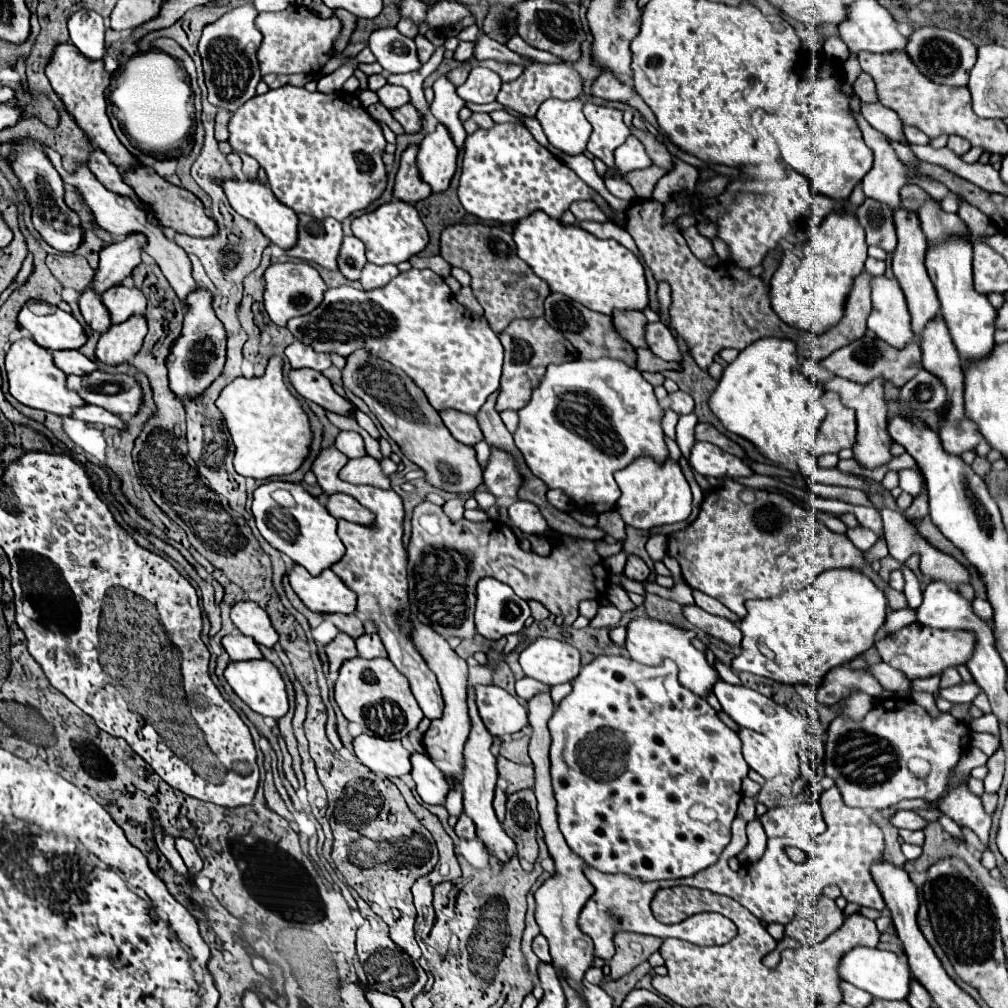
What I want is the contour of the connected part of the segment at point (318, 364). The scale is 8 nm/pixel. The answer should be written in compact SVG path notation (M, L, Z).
M294 340L286 348L286 356L292 364L292 368L312 368L312 370L326 370L332 362L328 354L320 354L314 348L308 348L308 344L302 344L300 340Z

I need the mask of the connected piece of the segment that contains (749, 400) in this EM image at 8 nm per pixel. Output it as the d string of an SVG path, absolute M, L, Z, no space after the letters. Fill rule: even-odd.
M780 338L756 340L740 350L710 396L710 408L726 430L754 442L774 462L786 462L796 452L808 450L826 416L822 388L802 372L802 356L796 356L796 342Z

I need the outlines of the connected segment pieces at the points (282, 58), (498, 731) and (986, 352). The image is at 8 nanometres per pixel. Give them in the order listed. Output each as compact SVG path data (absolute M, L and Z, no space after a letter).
M292 4L282 12L262 12L256 18L256 28L262 32L264 40L258 50L258 62L262 76L266 74L294 74L318 72L334 54L334 40L342 32L342 22L338 16L320 18L312 10L300 4Z
M478 684L474 686L478 712L494 736L506 736L522 730L528 724L526 708L518 698L496 684Z
M948 238L946 242L938 246L930 246L926 252L926 268L936 288L936 294L942 306L942 316L946 320L952 342L962 362L988 358L996 346L994 322L996 322L998 310L988 302L984 294L976 292L972 286L972 244L964 238Z

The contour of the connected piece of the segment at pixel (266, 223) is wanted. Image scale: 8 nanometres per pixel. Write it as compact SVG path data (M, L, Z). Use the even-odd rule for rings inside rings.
M234 178L234 180L224 182L222 188L224 188L232 208L240 216L254 222L262 230L262 234L272 240L272 244L280 246L282 250L292 248L292 244L296 242L296 236L298 236L298 214L292 212L292 208L288 208L286 204L280 204L280 200L276 200L276 196L272 196L272 190L266 184L262 184L258 180L246 180L246 178L238 180L238 178Z

